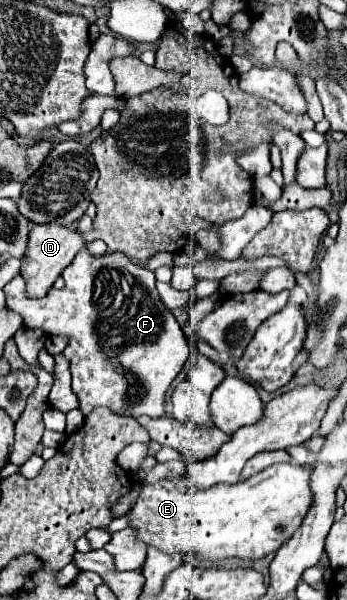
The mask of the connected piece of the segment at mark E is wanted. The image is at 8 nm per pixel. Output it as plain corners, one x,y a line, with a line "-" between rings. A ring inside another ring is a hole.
275,463
247,481
239,481
235,485
217,485
205,491
193,491
193,487
189,487
187,475
153,485
145,483
137,503
129,511
131,527
137,529
141,541
159,547
165,553
185,553
189,557
201,557
209,561
219,561
225,557
261,559
287,543
309,513
313,505
311,473
311,465
297,467
293,463

